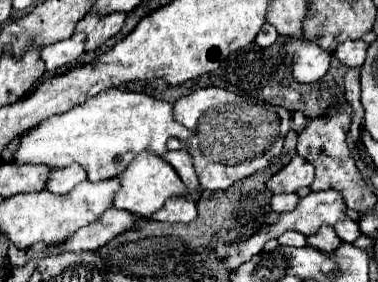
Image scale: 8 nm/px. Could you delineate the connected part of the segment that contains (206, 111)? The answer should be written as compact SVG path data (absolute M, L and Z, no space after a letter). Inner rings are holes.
M204 87L196 89L190 95L180 97L173 104L173 117L185 127L194 132L194 135L186 141L180 139L170 139L168 149L188 149L194 165L196 165L196 175L200 179L202 189L218 191L218 189L228 189L232 183L268 167L272 159L276 159L282 153L282 143L286 133L290 131L290 111L284 107L268 105L268 103L236 103L235 93L220 87ZM200 117L204 117L204 127L198 125Z

